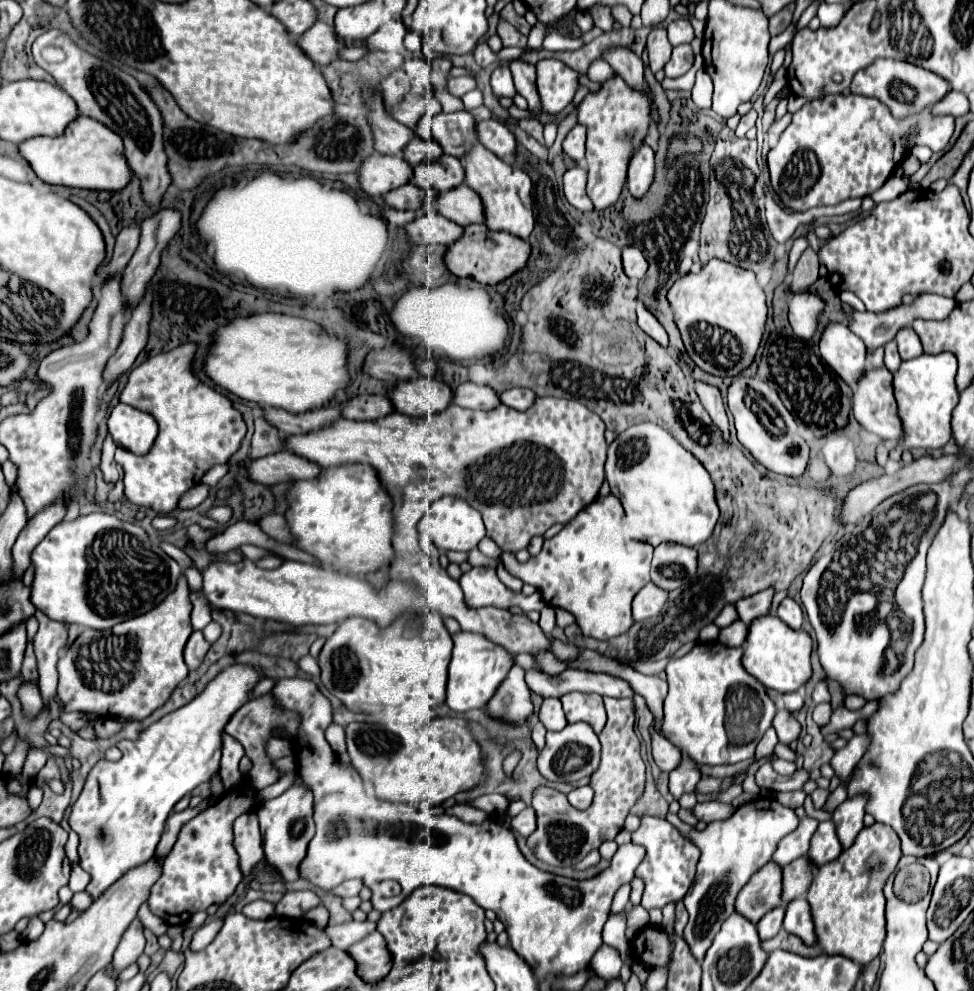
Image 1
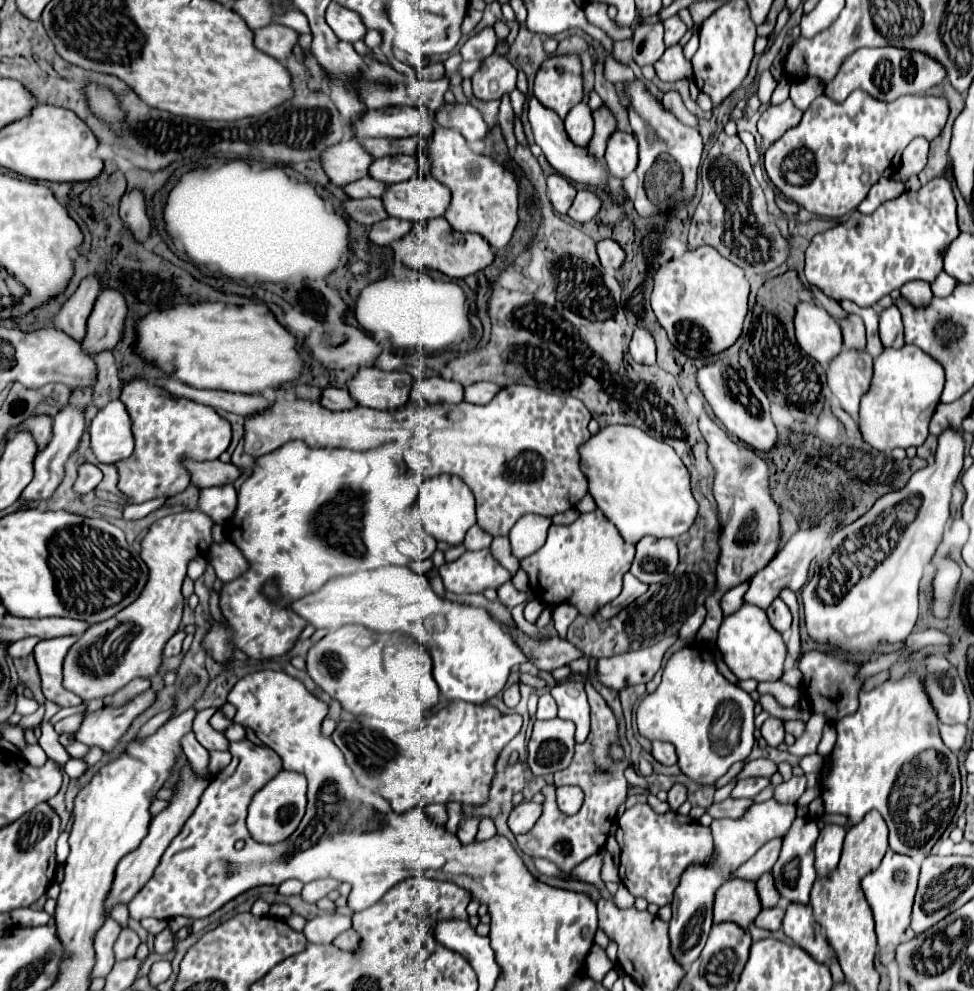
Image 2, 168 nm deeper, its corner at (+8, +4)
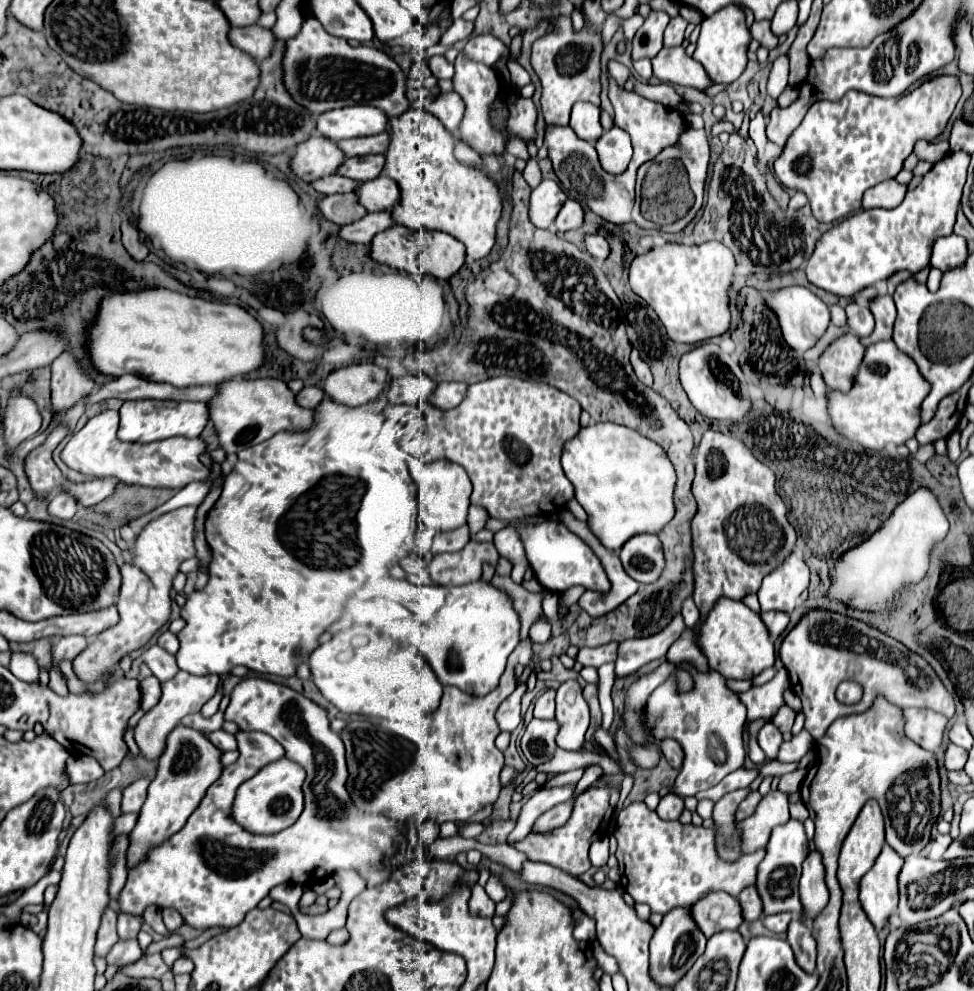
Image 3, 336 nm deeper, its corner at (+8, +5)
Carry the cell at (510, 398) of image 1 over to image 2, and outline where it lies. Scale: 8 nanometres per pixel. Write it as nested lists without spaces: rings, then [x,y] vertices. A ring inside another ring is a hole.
[[[476,382],[476,384],[466,388],[466,400],[474,402],[474,404],[486,404],[486,402],[490,402],[496,396],[496,392],[500,392],[498,384]]]

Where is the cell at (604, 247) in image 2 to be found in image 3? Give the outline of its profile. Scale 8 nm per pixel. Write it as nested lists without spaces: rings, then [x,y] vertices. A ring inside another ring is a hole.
[[[586,235],[584,245],[586,245],[586,251],[596,259],[606,259],[610,253],[608,241],[602,235]]]

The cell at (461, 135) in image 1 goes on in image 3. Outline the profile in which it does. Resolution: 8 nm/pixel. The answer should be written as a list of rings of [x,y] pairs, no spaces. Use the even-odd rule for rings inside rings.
[[[344,107],[336,111],[326,111],[318,115],[316,129],[322,137],[340,141],[340,139],[352,139],[352,137],[366,137],[386,131],[384,123],[388,117],[382,111],[376,111],[376,107]]]

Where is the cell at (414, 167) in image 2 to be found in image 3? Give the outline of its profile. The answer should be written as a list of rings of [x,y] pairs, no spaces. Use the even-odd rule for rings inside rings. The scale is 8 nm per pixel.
[[[366,155],[366,157],[350,157],[338,169],[336,175],[354,179],[354,181],[370,181],[382,173],[384,157],[382,155]]]

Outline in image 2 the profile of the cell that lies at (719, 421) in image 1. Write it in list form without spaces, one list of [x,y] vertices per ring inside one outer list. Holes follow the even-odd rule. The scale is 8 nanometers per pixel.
[[[708,412],[700,414],[700,432],[708,442],[708,458],[716,468],[714,478],[714,498],[718,502],[718,512],[724,528],[724,536],[720,536],[720,564],[716,578],[720,580],[720,588],[716,596],[706,600],[706,620],[698,630],[698,638],[706,642],[716,642],[718,630],[722,624],[720,598],[726,590],[746,582],[754,576],[754,572],[762,570],[776,554],[780,542],[780,526],[778,526],[778,506],[774,504],[768,490],[768,466],[766,462],[752,450],[742,448],[728,438],[724,430],[708,416]]]

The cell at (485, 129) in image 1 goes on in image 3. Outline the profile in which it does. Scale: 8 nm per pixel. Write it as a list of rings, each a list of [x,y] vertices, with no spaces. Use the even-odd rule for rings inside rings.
[[[456,91],[450,93],[440,93],[436,97],[424,97],[424,99],[416,99],[412,103],[412,107],[416,109],[424,109],[428,113],[432,113],[434,117],[440,119],[440,123],[444,123],[446,131],[456,133],[460,119],[464,115],[464,103],[460,99],[460,95],[456,95]]]

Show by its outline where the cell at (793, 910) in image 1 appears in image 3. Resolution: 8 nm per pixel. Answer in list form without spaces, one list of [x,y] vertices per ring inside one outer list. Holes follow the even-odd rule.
[[[794,919],[788,927],[788,943],[794,951],[794,957],[796,957],[796,963],[808,971],[808,973],[814,973],[814,967],[816,967],[816,941],[812,939],[812,931],[800,921],[800,919]]]

